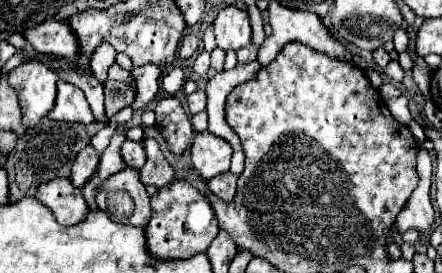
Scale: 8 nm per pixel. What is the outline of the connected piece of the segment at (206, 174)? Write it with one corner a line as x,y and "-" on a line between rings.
197,133
191,145
191,163
203,179
211,179
223,171
229,171
233,149
221,137
213,133

